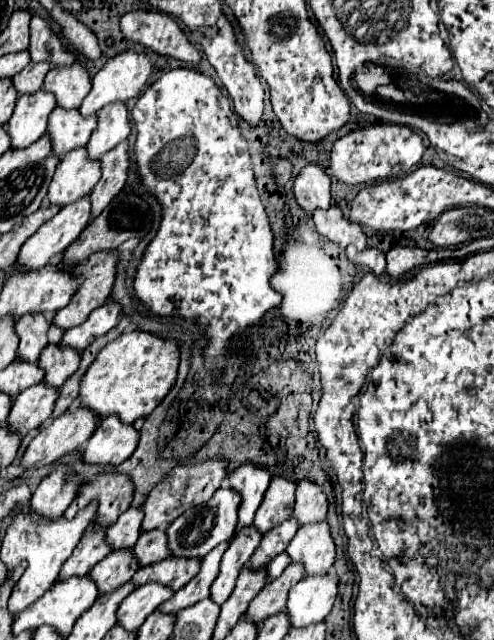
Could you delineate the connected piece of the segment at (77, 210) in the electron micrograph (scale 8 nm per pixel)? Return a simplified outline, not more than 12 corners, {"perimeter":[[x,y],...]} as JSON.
{"perimeter":[[90,197],[62,207],[20,249],[16,265],[58,259],[90,219]]}

